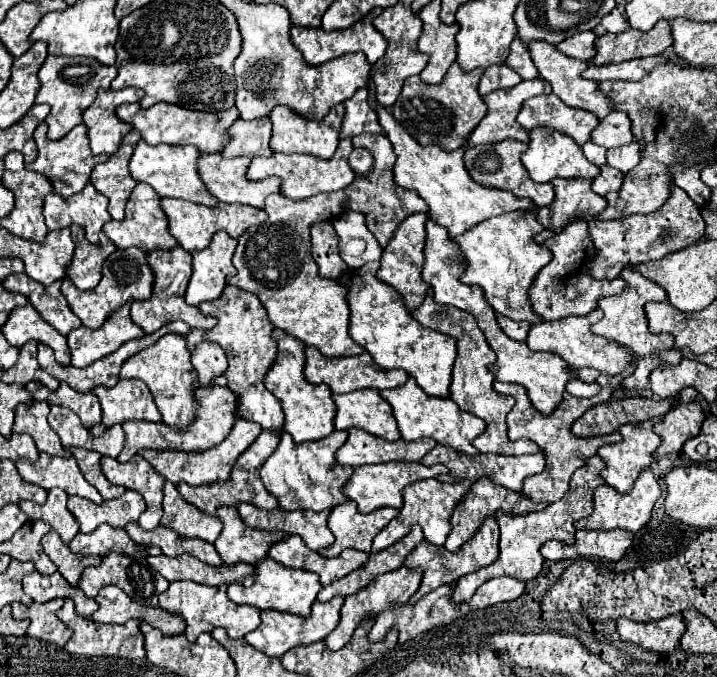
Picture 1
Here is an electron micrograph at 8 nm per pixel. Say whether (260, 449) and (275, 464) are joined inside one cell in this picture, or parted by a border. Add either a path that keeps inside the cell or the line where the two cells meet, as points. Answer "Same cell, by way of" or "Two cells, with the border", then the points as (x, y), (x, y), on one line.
Two cells, with the border (278, 507), (277, 498), (265, 488), (261, 480), (260, 469), (265, 460), (277, 449), (280, 440), (279, 432)

